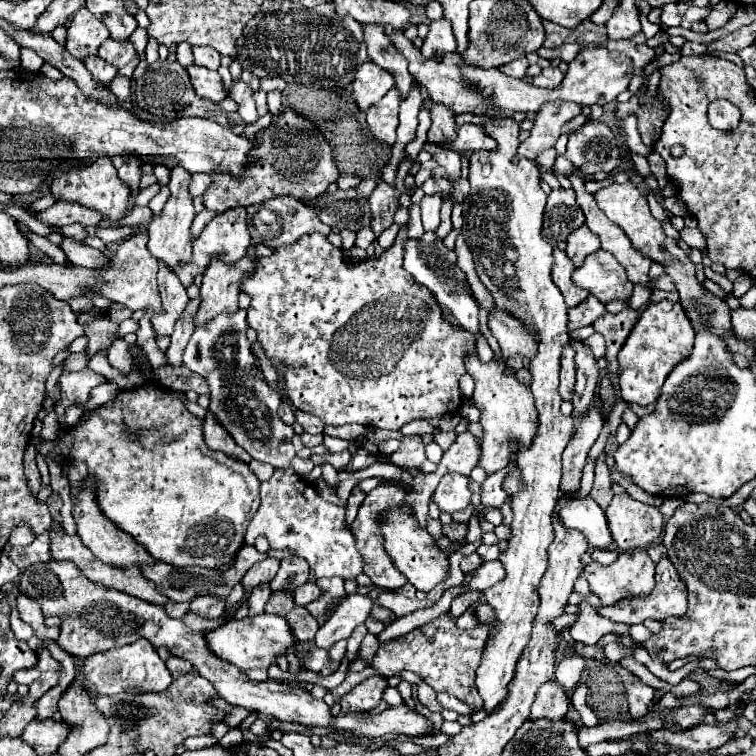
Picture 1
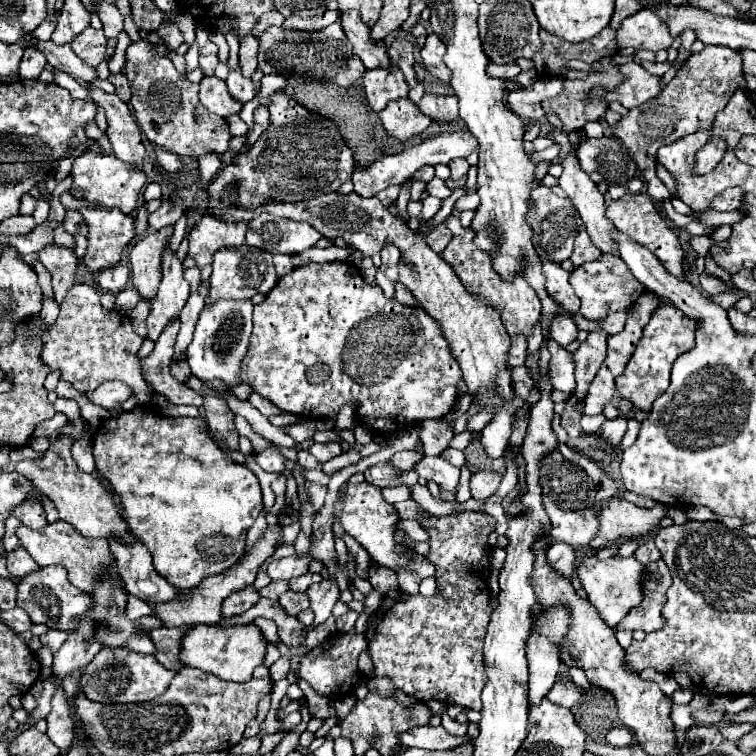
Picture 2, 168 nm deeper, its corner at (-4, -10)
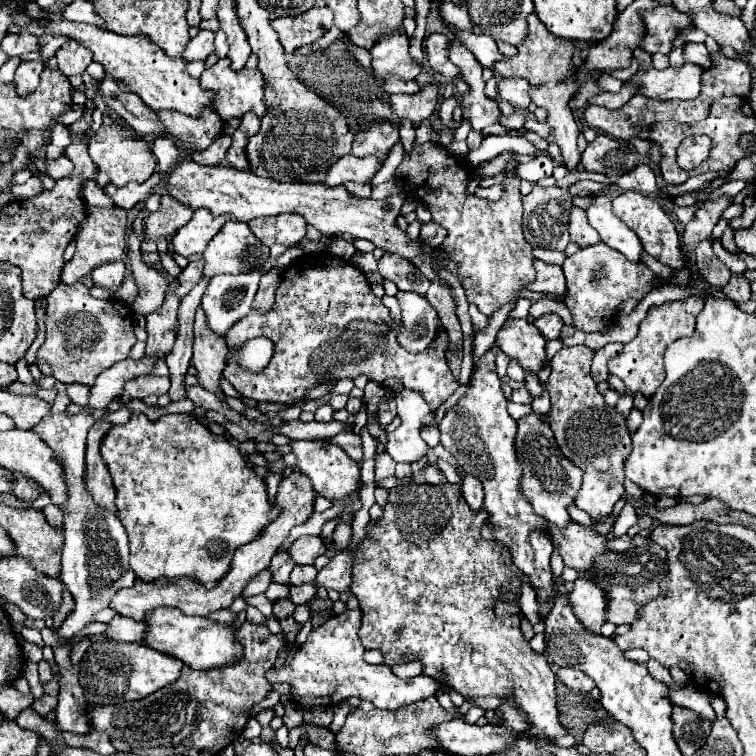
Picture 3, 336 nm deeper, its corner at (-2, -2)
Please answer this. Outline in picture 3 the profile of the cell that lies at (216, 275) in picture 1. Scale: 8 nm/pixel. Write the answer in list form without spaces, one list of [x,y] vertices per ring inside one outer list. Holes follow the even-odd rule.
[[[227,221],[223,229],[209,241],[203,261],[205,261],[205,277],[213,275],[237,275],[263,267],[269,259],[269,247],[259,243],[247,223]]]

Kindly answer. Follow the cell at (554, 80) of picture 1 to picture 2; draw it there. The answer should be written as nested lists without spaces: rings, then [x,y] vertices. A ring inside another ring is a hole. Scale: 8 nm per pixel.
[[[537,79],[533,85],[525,89],[515,89],[507,95],[507,105],[513,113],[517,113],[527,123],[539,121],[545,116],[541,101],[545,97],[553,97],[561,91],[563,83],[559,79]]]

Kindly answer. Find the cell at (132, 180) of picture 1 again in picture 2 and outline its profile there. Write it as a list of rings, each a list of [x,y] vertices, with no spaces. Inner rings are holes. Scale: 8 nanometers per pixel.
[[[87,87],[89,95],[93,97],[95,103],[99,103],[105,113],[107,113],[107,137],[109,143],[113,145],[113,153],[129,163],[131,167],[143,167],[143,157],[145,157],[145,147],[141,143],[141,129],[137,127],[137,121],[133,119],[129,105],[123,103],[117,95],[109,95],[97,87]]]

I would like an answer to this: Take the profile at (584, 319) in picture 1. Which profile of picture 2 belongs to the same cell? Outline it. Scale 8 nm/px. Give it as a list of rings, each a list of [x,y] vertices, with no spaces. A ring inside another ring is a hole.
[[[569,315],[553,317],[553,321],[549,323],[549,337],[553,341],[557,341],[561,347],[567,347],[571,341],[575,341],[577,339],[577,325],[575,325],[573,317],[569,317]]]

